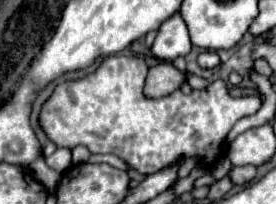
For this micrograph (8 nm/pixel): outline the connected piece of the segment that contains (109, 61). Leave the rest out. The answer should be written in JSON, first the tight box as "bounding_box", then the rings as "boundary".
{"bounding_box":[40,56,260,174],"boundary":[[[104,56],[96,72],[76,80],[60,82],[52,96],[42,104],[40,128],[56,146],[86,146],[92,154],[112,152],[124,158],[134,170],[154,174],[160,168],[198,156],[202,164],[212,162],[222,152],[220,146],[228,130],[244,116],[260,108],[258,96],[232,98],[222,80],[214,80],[206,90],[194,90],[190,96],[180,90],[162,96],[144,96],[148,66],[140,56]]]}

